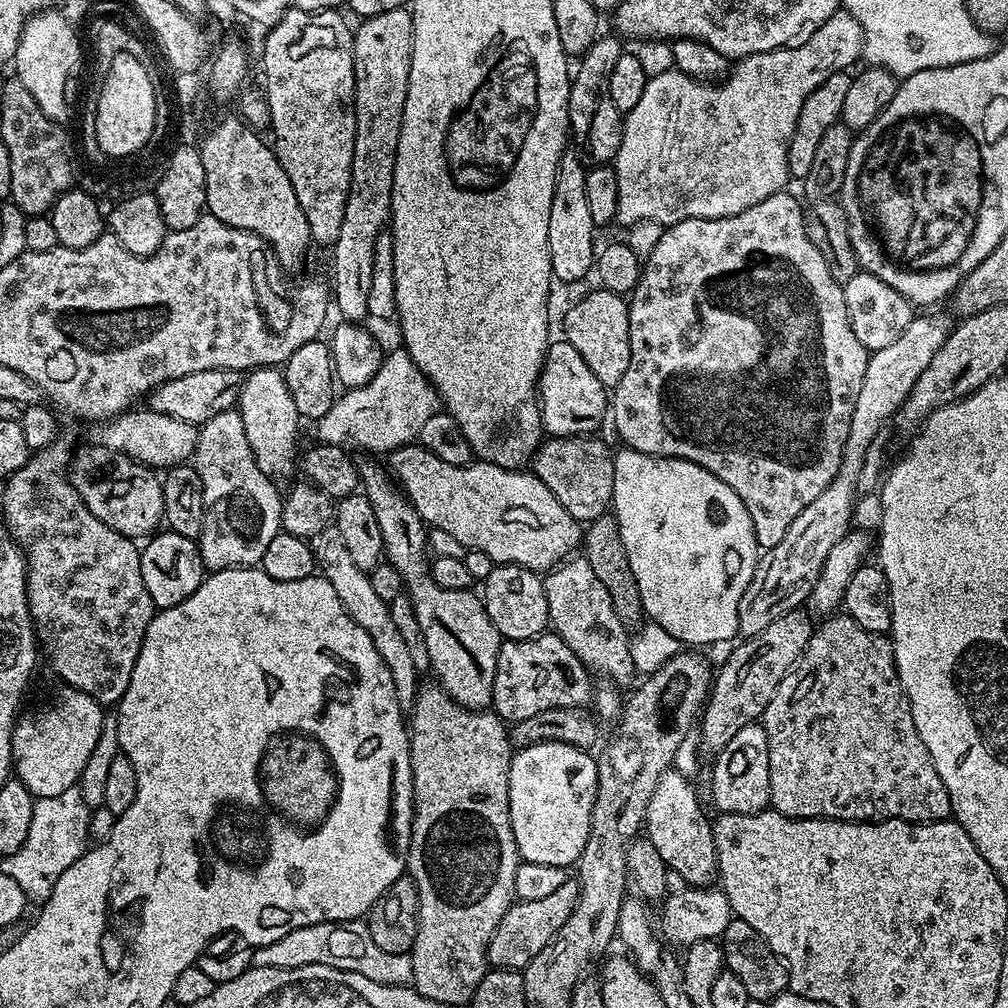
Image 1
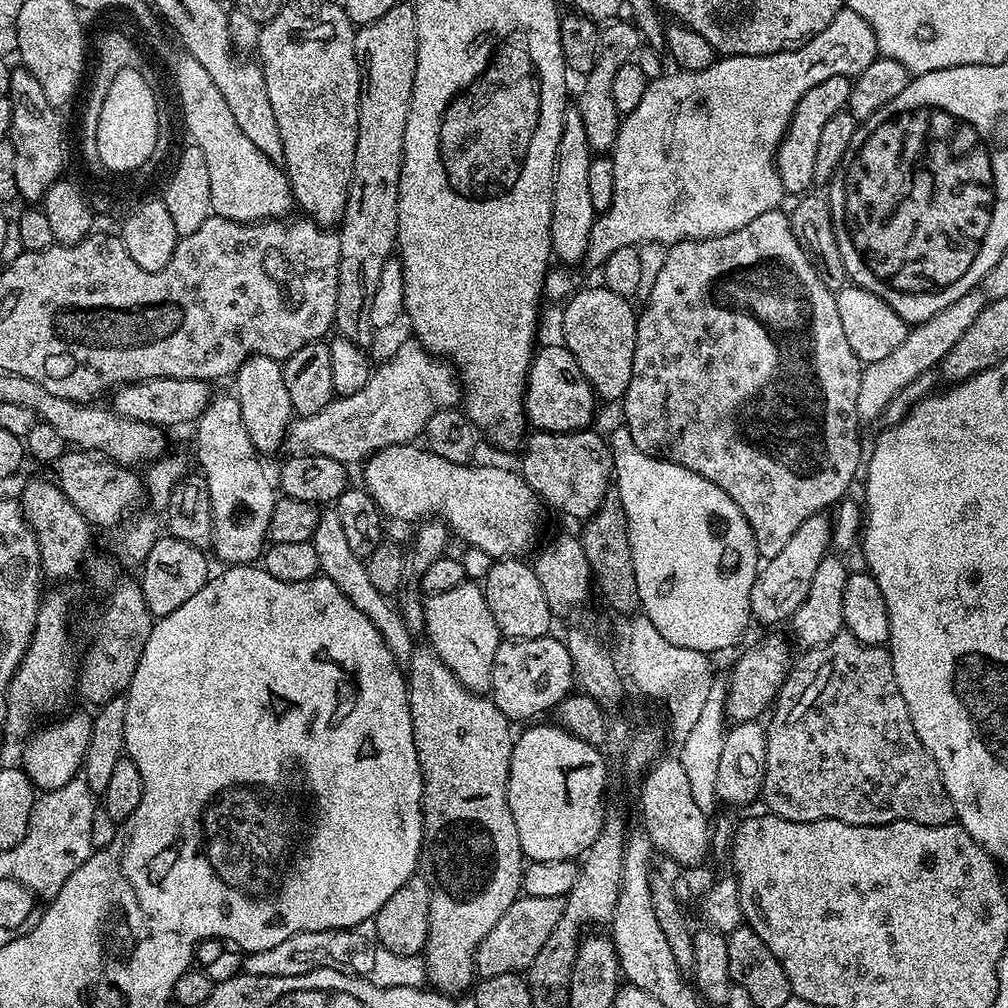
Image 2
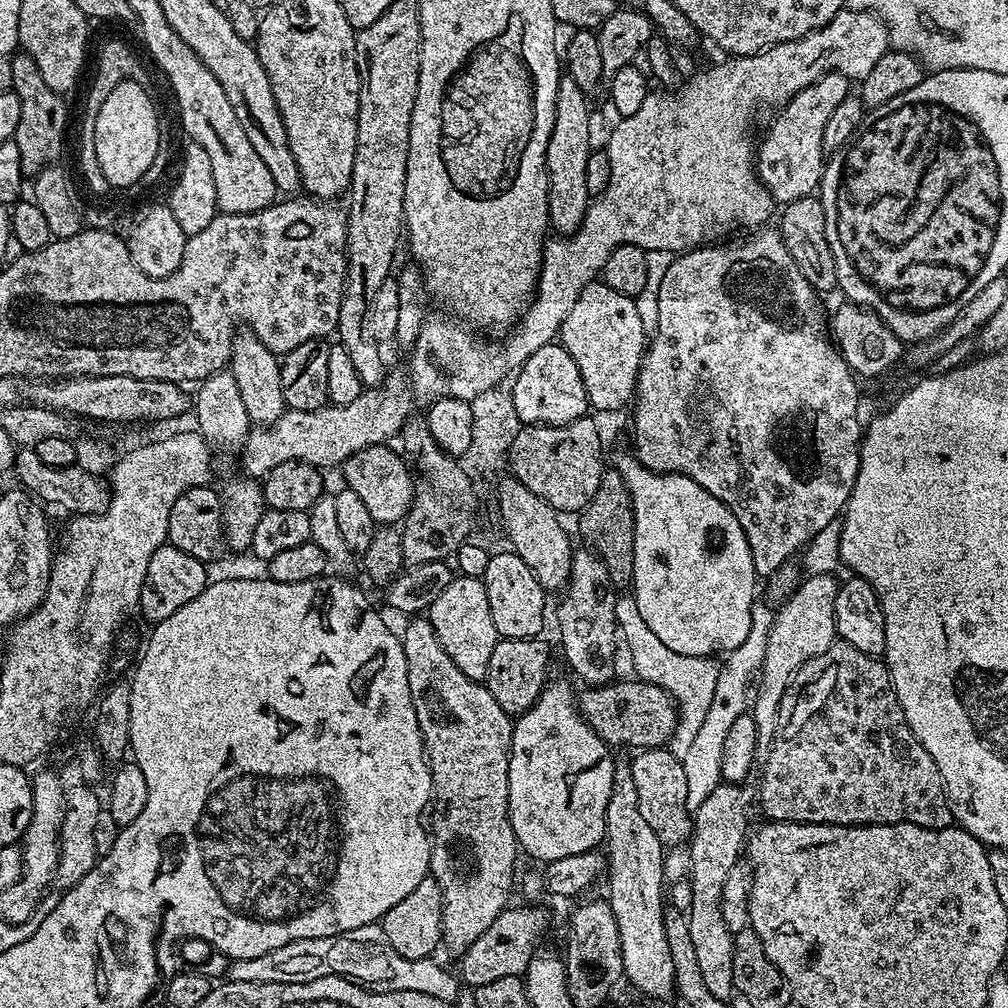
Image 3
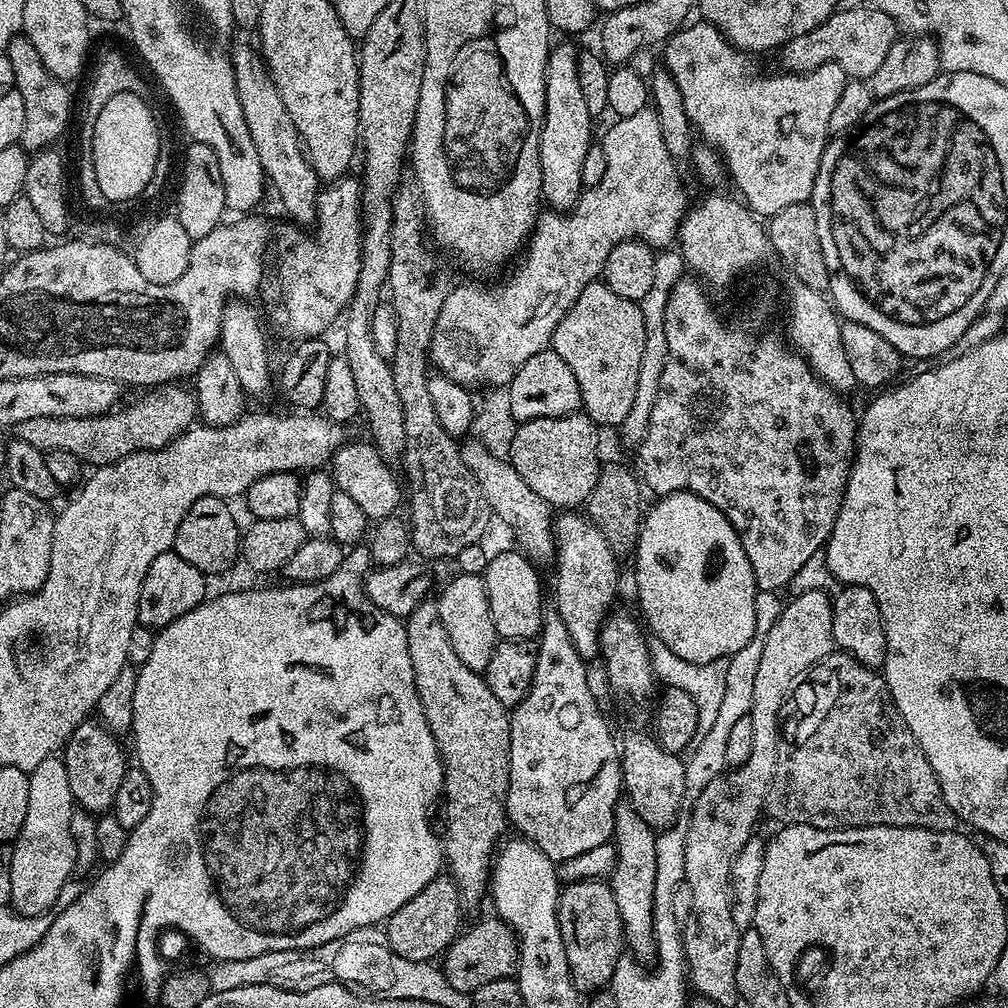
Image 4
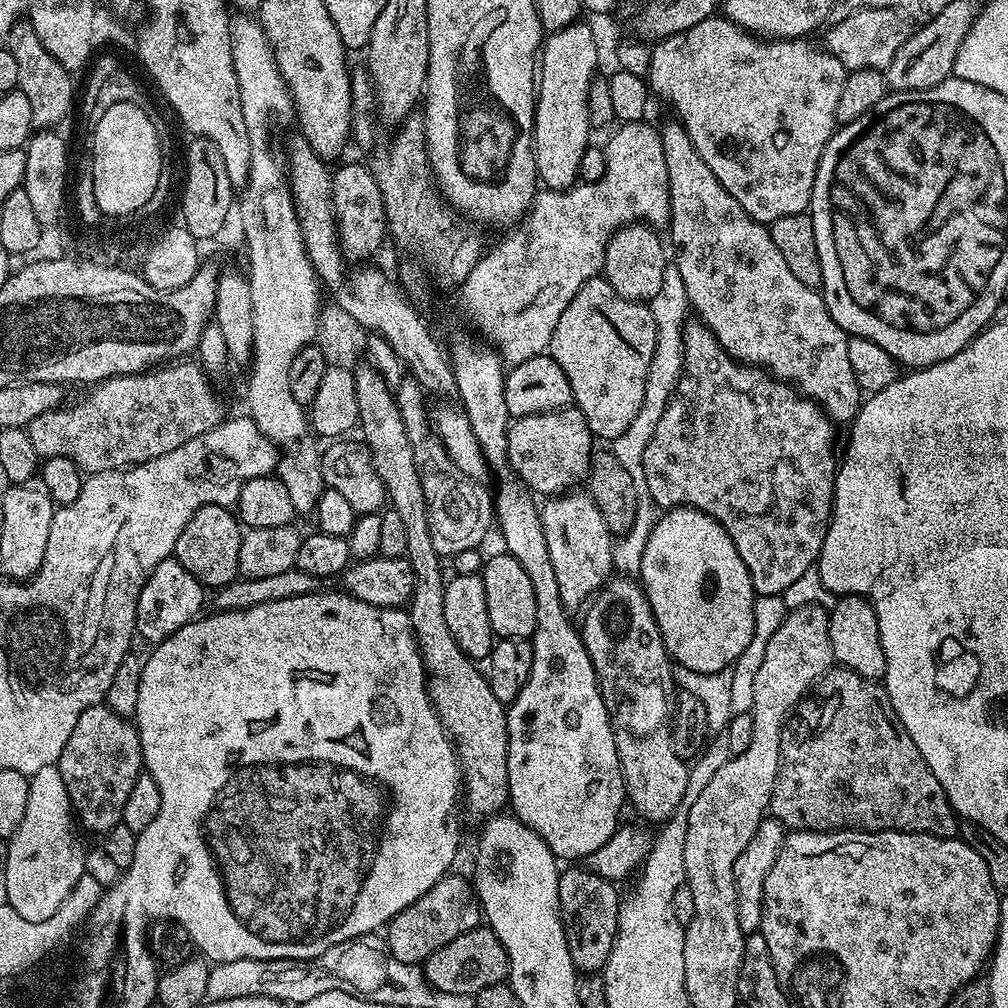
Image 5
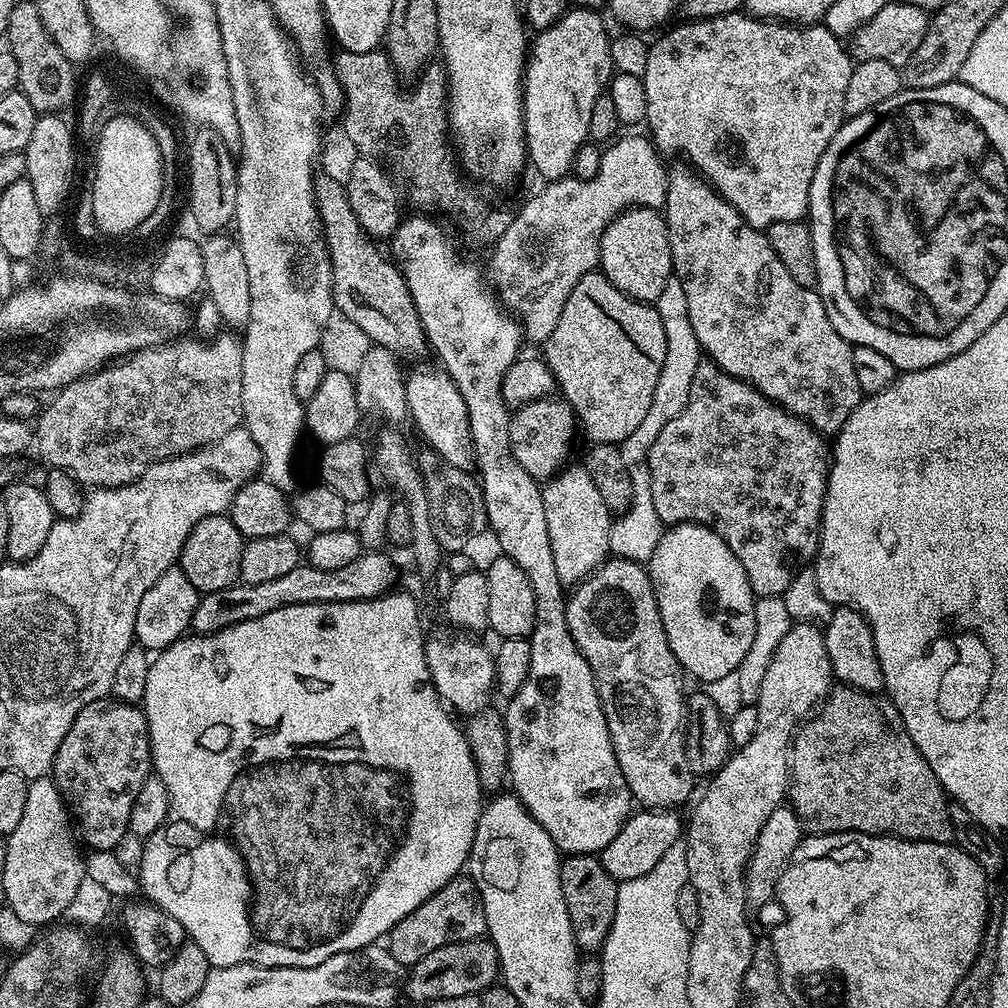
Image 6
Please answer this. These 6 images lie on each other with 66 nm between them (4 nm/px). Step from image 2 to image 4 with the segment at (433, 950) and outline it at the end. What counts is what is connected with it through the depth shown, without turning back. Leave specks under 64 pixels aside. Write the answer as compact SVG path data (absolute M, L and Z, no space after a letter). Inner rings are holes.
M429 598L423 600L418 606L414 606L412 613L404 620L404 629L406 630L406 646L410 650L410 666L414 666L418 698L422 702L422 710L426 714L426 722L430 722L430 734L434 734L434 742L438 746L440 760L444 764L442 800L443 803L448 803L448 821L444 824L444 832L442 831L442 856L446 861L446 868L453 882L460 887L461 901L465 905L476 904L483 896L485 899L486 893L489 891L492 861L496 855L497 847L505 835L505 833L503 834L504 828L506 829L504 807L506 806L506 794L508 793L508 771L510 770L510 758L508 755L510 754L510 726L512 725L510 712L509 709L504 707L502 702L498 702L498 698L494 698L494 694L490 694L490 686L484 680L483 675L470 670L470 666L466 666L466 662L462 662L462 658L458 658L458 654L454 654L454 646L450 646L450 638L446 634L446 626L442 626L442 614L438 614L438 603L435 599Z

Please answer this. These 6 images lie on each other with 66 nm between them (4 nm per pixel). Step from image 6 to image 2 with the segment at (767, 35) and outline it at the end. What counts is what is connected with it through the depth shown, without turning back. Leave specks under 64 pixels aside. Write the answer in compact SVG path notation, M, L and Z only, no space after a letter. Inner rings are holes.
M847 76L826 78L826 82L818 82L818 86L806 90L802 102L798 102L786 134L780 143L780 149L776 151L776 173L785 193L804 194L811 189L808 187L813 187L814 161L822 129L826 127L829 118L834 118L834 114L847 109L851 89L852 80Z

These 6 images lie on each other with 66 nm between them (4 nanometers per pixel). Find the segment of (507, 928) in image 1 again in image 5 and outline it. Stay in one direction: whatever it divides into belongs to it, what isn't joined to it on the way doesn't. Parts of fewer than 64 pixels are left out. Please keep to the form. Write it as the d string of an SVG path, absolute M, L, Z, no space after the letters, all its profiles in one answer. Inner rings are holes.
M487 926L470 930L454 938L454 942L446 942L442 950L434 950L434 954L430 954L422 967L428 984L446 994L475 996L478 990L486 990L486 986L502 984L508 979L508 955L502 942Z

